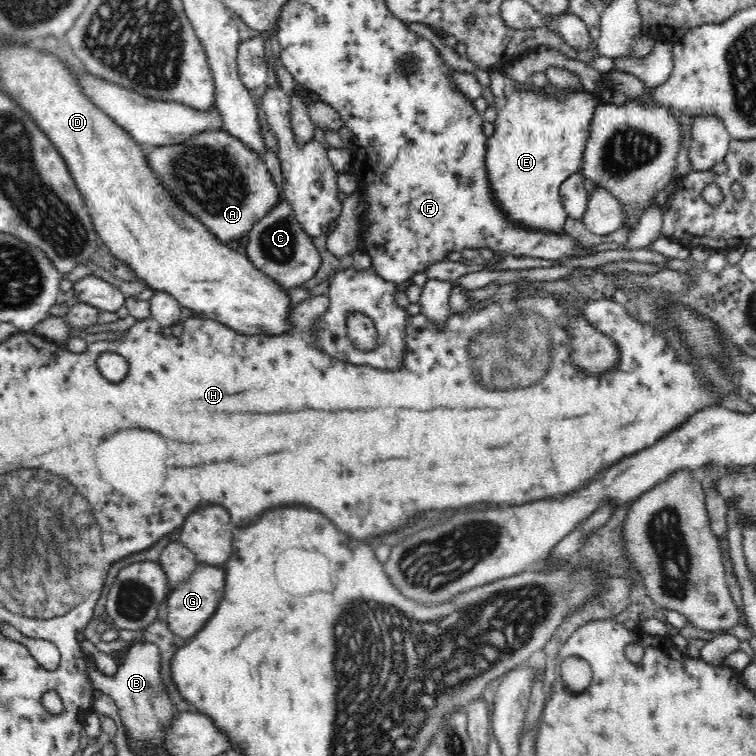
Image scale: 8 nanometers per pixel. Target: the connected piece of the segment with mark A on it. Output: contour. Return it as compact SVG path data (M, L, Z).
M202 130L180 144L143 147L148 167L176 204L226 244L246 236L278 200L266 163L224 130Z

